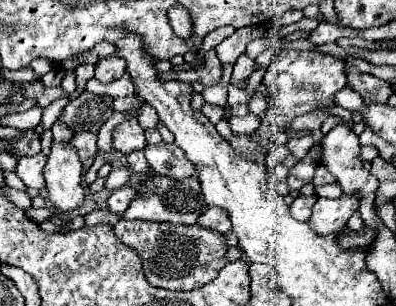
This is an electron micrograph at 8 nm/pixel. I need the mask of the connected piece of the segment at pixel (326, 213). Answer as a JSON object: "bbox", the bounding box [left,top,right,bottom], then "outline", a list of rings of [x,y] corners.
{"bbox":[310,193,358,235],"outline":[[[344,193],[338,199],[318,199],[312,209],[310,225],[320,235],[336,233],[346,227],[346,221],[354,211],[358,211],[358,195],[354,193]]]}

